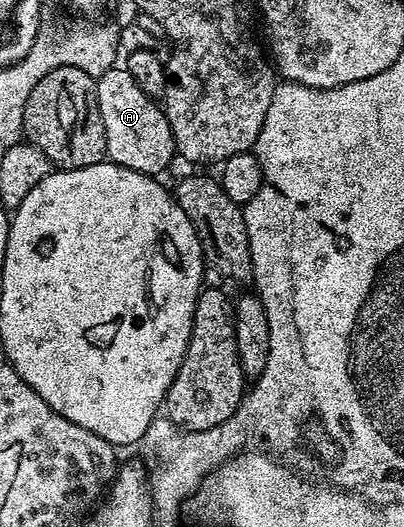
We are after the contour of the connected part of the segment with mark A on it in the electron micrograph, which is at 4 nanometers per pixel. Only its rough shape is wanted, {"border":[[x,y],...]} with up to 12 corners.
{"border":[[126,68],[96,79],[107,157],[153,176],[177,157],[161,103]]}

